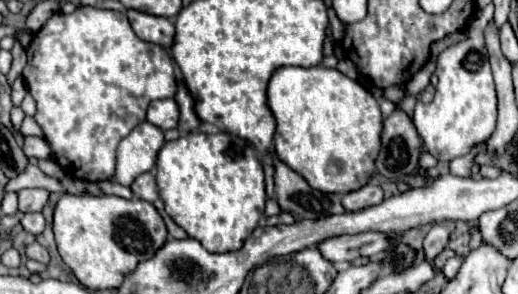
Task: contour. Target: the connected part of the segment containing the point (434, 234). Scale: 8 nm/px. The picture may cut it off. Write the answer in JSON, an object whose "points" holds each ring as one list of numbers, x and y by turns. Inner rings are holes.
{"points":[[444,220,444,222,438,222,430,228,430,232,424,238,424,252,426,252,428,260,438,256,446,248,446,244,448,244,450,236,454,234,454,230,456,230,454,220]]}

